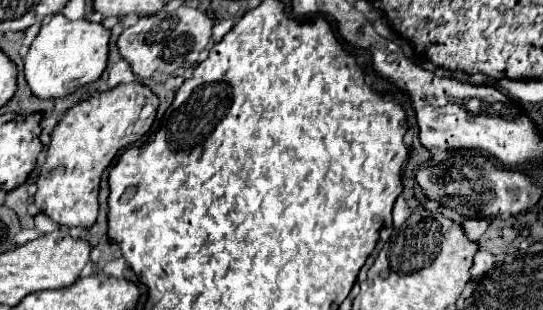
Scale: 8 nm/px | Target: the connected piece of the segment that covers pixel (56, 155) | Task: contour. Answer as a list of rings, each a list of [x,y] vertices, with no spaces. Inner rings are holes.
[[[141,82],[119,84],[99,92],[71,110],[51,132],[51,144],[45,154],[45,164],[37,178],[35,204],[61,226],[93,226],[99,210],[99,182],[103,170],[115,154],[149,132],[159,108],[159,98]]]

